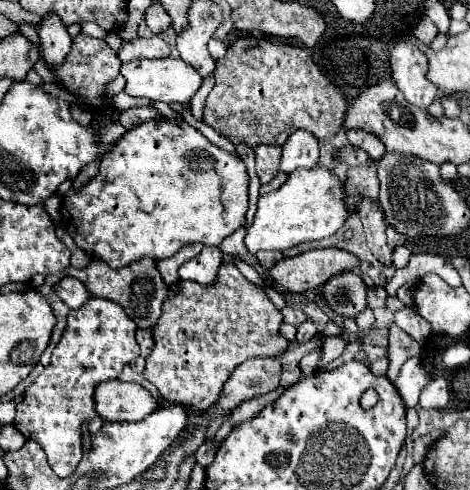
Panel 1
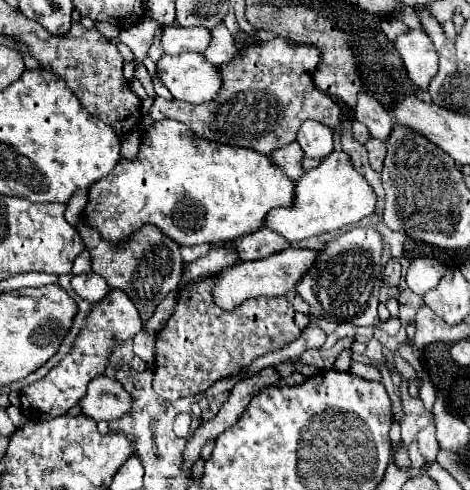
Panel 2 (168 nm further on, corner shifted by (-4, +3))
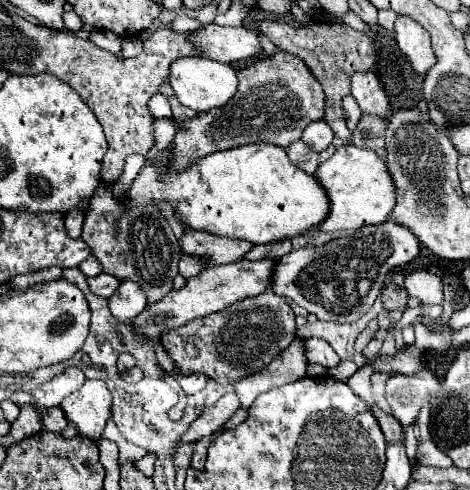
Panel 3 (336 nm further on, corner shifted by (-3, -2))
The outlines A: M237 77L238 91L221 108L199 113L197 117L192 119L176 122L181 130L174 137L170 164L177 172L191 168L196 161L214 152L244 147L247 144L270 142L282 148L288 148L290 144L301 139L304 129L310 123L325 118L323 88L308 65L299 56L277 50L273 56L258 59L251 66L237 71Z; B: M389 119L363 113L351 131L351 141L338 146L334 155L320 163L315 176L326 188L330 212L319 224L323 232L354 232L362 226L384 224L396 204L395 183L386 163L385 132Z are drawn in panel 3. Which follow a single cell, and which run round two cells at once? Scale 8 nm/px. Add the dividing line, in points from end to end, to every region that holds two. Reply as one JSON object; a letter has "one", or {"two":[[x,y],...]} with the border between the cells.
{"A":"one","B":{"two":[[350,142],[372,149],[384,157]]}}

